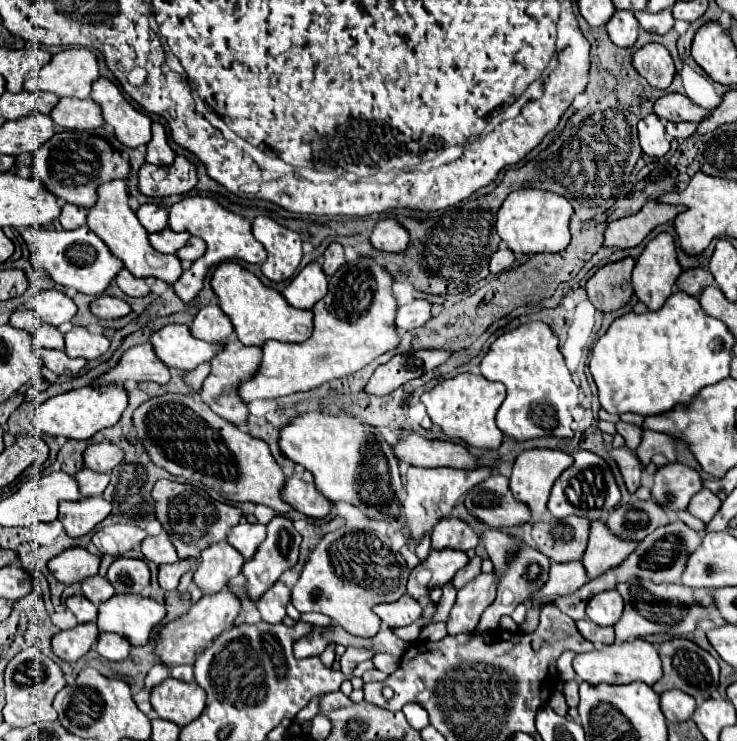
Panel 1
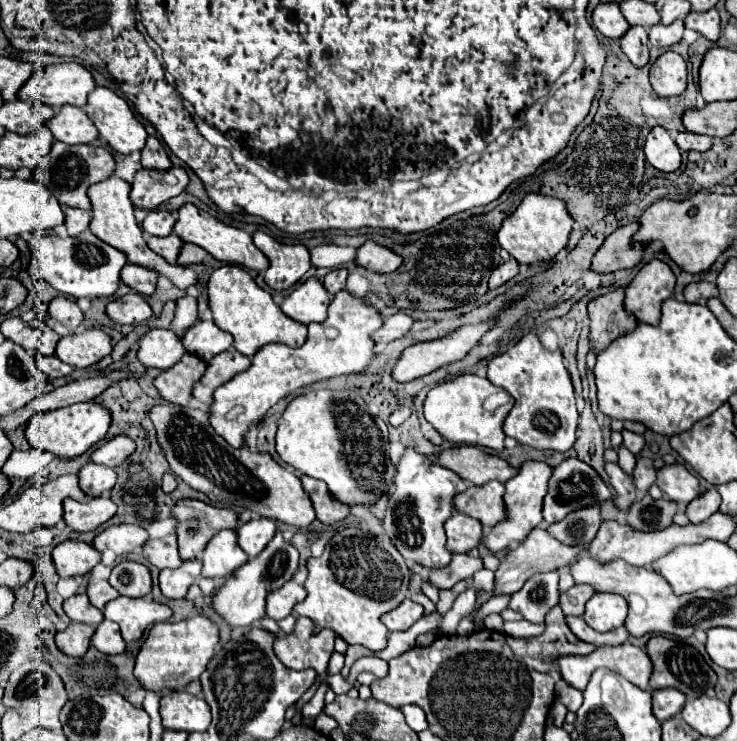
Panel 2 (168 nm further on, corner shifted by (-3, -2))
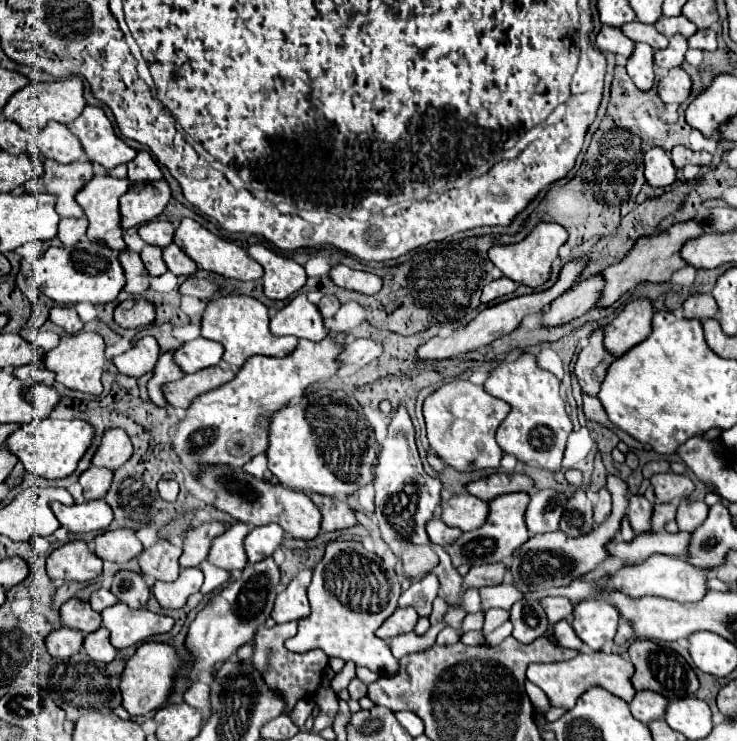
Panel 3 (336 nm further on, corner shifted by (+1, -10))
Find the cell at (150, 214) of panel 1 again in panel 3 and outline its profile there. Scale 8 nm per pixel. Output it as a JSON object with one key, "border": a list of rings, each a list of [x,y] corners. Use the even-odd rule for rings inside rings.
{"border":[[[150,221],[138,229],[138,235],[156,247],[166,247],[174,239],[174,225],[170,221]]]}

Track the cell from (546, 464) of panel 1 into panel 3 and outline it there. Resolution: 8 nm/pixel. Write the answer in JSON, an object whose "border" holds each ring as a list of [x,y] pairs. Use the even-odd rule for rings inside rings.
{"border":[[[520,491],[520,493],[506,493],[506,495],[498,495],[496,499],[490,501],[490,515],[488,521],[484,523],[484,527],[470,531],[470,533],[462,533],[460,539],[456,539],[456,543],[448,545],[446,551],[452,557],[454,567],[468,563],[468,565],[484,565],[484,563],[498,563],[504,561],[508,557],[512,557],[512,553],[524,545],[530,537],[524,515],[530,503],[530,495]]]}

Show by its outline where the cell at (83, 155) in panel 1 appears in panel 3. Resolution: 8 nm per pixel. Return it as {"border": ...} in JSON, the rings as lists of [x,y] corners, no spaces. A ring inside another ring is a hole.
{"border":[[[44,159],[44,173],[26,183],[30,193],[54,193],[58,195],[56,211],[60,217],[82,217],[84,211],[76,203],[74,195],[94,177],[90,161],[74,161],[74,163],[56,163],[52,159]]]}

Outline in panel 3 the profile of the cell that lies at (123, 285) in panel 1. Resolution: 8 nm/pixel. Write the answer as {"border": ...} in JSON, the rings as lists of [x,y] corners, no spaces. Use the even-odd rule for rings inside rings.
{"border":[[[124,251],[124,253],[120,253],[120,263],[122,263],[124,275],[126,275],[124,291],[132,293],[132,295],[146,293],[146,289],[150,287],[150,273],[144,267],[140,255],[132,253],[132,251]]]}

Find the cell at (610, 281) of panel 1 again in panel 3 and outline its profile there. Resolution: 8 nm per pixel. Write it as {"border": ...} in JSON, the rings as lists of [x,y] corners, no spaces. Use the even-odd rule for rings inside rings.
{"border":[[[604,329],[592,331],[588,345],[580,351],[576,367],[574,367],[574,373],[576,373],[578,383],[582,385],[584,393],[596,397],[600,383],[604,381],[606,369],[612,365],[614,359],[616,357],[610,351],[606,351],[606,347],[604,347]]]}

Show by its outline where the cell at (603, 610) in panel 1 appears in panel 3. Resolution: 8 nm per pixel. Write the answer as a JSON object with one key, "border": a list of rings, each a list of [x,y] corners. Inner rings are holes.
{"border":[[[604,599],[580,601],[574,607],[572,627],[576,635],[594,651],[598,651],[606,641],[612,641],[618,627],[618,609]]]}

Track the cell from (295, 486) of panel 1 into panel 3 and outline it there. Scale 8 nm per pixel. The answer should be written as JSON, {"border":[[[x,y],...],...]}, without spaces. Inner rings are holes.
{"border":[[[312,495],[312,501],[322,513],[322,531],[336,531],[356,525],[354,511],[342,499],[328,499],[322,495]]]}

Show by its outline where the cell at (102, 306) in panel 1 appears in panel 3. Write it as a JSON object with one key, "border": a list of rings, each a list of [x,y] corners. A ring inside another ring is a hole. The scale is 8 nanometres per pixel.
{"border":[[[142,297],[126,299],[114,309],[114,321],[124,329],[146,327],[154,321],[154,305]]]}

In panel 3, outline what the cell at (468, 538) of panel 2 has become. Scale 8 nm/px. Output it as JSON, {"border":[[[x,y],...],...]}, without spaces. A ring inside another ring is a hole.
{"border":[[[432,519],[432,523],[428,523],[426,531],[428,531],[430,541],[436,543],[436,545],[442,545],[442,547],[454,543],[454,541],[462,535],[460,529],[456,529],[456,527],[448,527],[442,519]]]}

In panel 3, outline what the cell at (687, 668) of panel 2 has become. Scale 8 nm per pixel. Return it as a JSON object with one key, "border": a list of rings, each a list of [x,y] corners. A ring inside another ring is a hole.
{"border":[[[636,639],[630,647],[628,647],[628,657],[636,667],[636,673],[632,675],[632,683],[636,687],[636,691],[656,691],[664,697],[672,699],[682,699],[682,697],[694,697],[696,691],[700,689],[700,681],[694,673],[694,669],[686,663],[686,659],[676,653],[670,647],[662,647],[654,641],[646,641],[646,639]]]}

